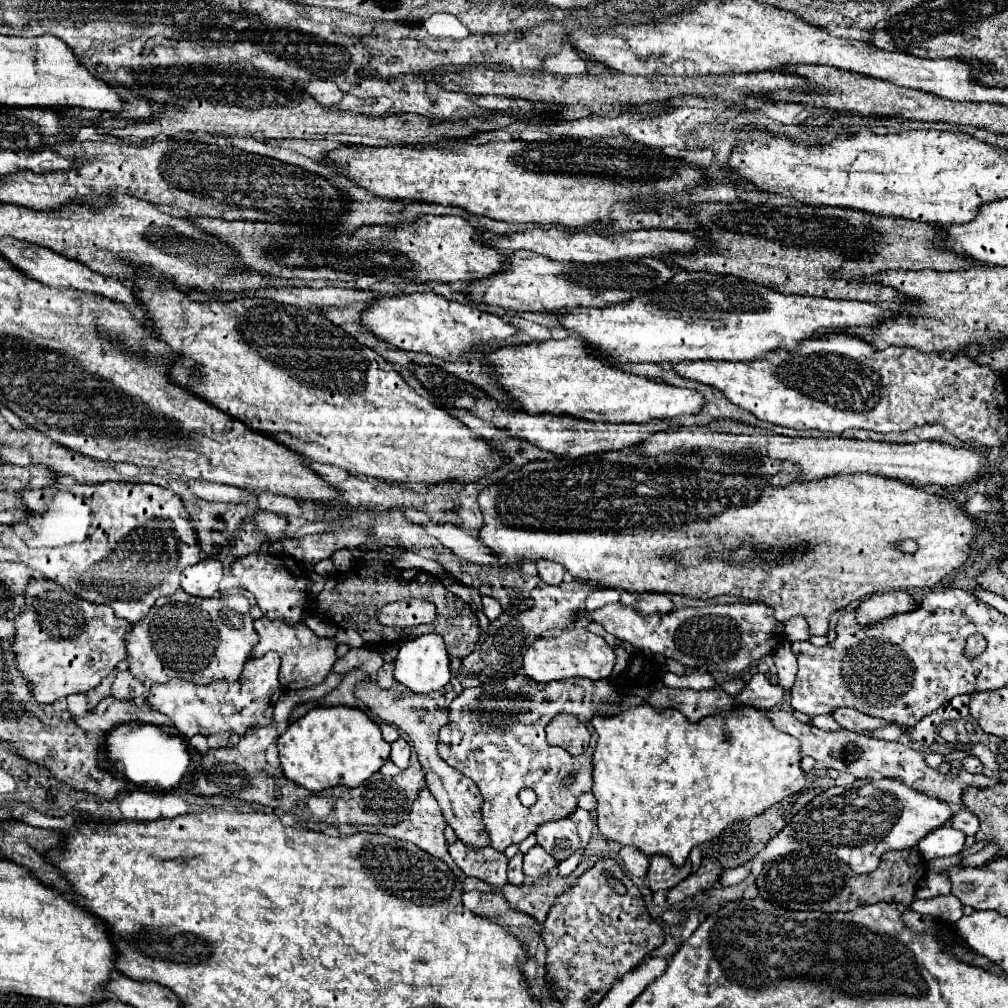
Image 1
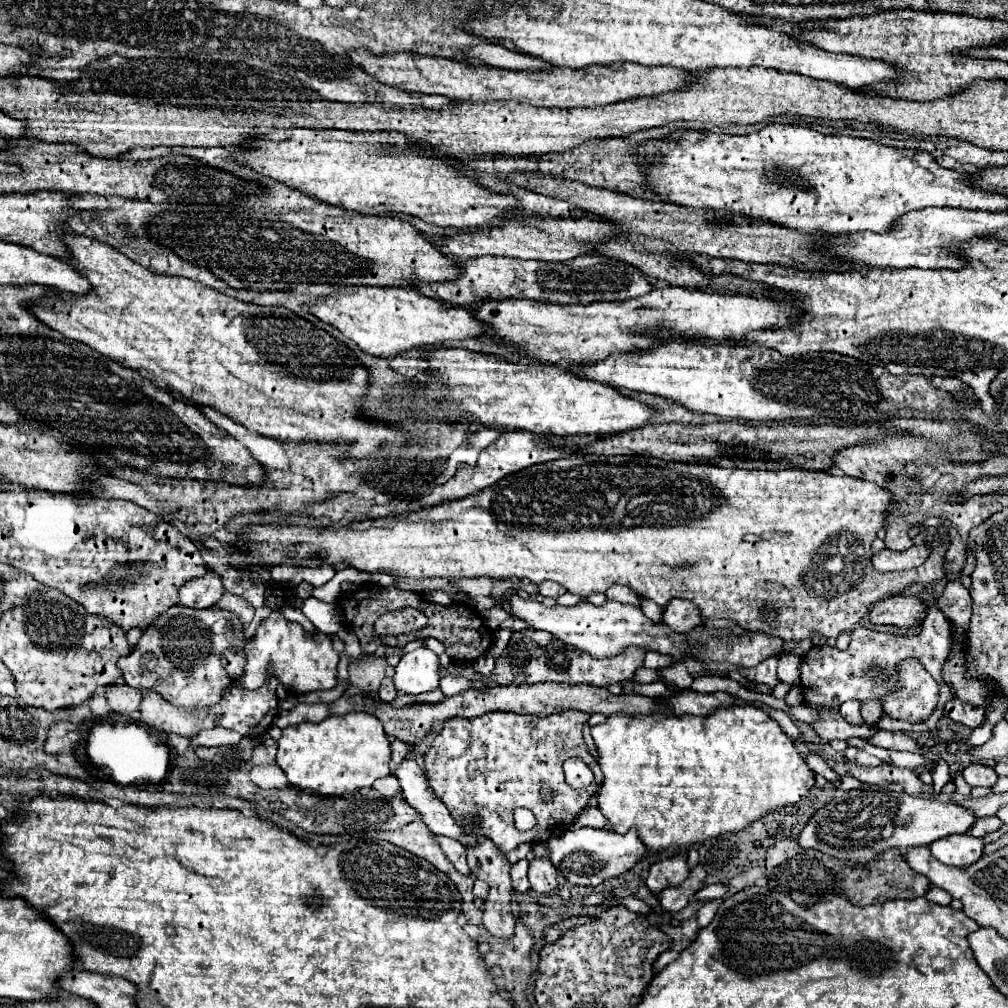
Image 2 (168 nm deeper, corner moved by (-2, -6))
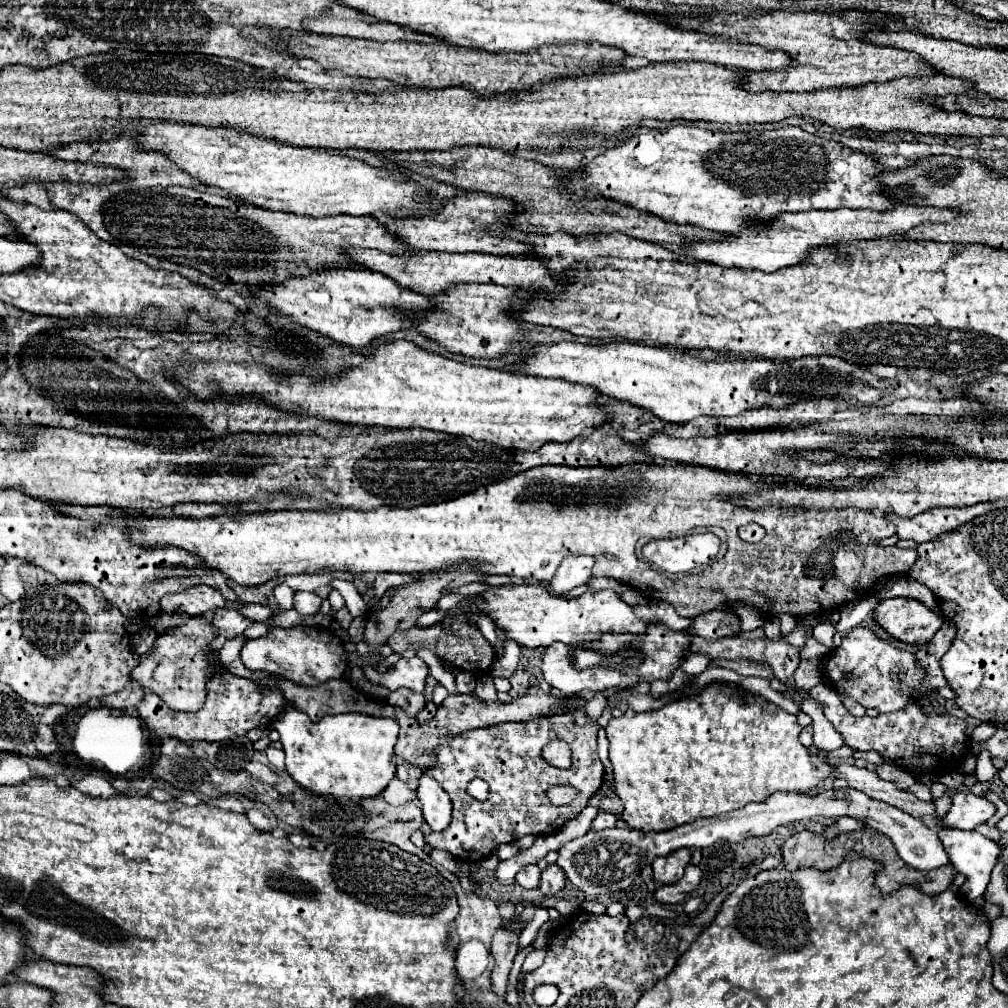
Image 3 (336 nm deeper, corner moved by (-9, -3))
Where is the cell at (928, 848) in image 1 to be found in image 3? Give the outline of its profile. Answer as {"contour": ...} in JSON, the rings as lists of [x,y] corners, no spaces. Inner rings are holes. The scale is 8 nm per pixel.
{"contour":[[[940,829],[940,841],[950,857],[954,869],[966,877],[960,895],[968,901],[980,897],[990,881],[990,871],[996,865],[1000,847],[996,841],[980,835],[978,831]]]}

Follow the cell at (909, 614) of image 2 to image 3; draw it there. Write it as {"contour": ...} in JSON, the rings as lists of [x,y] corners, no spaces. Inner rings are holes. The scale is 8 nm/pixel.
{"contour":[[[908,597],[880,601],[874,609],[874,619],[892,637],[906,643],[928,643],[942,627],[940,615]]]}

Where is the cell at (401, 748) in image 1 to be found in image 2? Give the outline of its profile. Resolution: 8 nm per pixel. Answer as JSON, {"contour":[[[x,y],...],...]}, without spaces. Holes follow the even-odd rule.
{"contour":[[[405,758],[395,768],[395,776],[397,776],[397,780],[403,788],[405,800],[421,814],[425,826],[435,836],[449,836],[449,838],[461,842],[464,846],[477,845],[478,841],[475,833],[465,835],[461,833],[461,828],[457,828],[457,824],[453,824],[453,818],[449,816],[449,810],[429,790],[425,774],[415,760]]]}

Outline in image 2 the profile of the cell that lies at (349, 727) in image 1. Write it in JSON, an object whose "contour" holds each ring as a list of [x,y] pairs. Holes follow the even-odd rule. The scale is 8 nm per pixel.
{"contour":[[[349,712],[343,716],[329,716],[319,724],[303,722],[297,726],[283,728],[283,736],[277,742],[277,764],[287,774],[291,786],[311,790],[321,796],[339,796],[359,788],[371,788],[377,778],[391,774],[391,748],[379,718],[367,712]]]}

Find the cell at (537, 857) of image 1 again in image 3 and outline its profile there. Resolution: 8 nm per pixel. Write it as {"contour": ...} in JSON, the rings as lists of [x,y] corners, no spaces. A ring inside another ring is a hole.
{"contour":[[[554,863],[554,865],[548,865],[544,871],[542,871],[542,877],[540,877],[540,891],[548,897],[554,897],[558,895],[562,889],[566,887],[566,877],[564,877],[564,871]]]}

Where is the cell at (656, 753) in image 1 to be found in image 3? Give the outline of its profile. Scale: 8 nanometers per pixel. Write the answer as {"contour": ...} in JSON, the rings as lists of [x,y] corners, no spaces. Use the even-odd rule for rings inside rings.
{"contour":[[[708,685],[700,695],[694,695],[694,697],[686,697],[686,699],[676,699],[668,705],[664,705],[662,709],[656,709],[656,711],[646,711],[646,713],[636,713],[632,709],[628,709],[622,717],[618,719],[610,719],[608,727],[606,727],[606,735],[608,735],[608,741],[610,741],[610,761],[612,761],[612,767],[614,767],[614,789],[616,789],[616,795],[618,799],[622,801],[624,805],[624,811],[622,811],[622,819],[626,821],[628,827],[632,829],[640,829],[644,833],[650,833],[650,831],[668,831],[668,829],[674,829],[674,827],[680,827],[684,823],[690,823],[690,821],[696,821],[698,817],[714,817],[714,815],[720,815],[720,813],[728,813],[728,811],[734,811],[734,809],[740,809],[744,807],[746,803],[760,803],[760,801],[766,801],[772,793],[776,791],[794,791],[794,793],[810,793],[824,777],[842,777],[846,779],[846,783],[854,789],[860,789],[864,791],[868,797],[872,799],[878,799],[878,801],[884,801],[884,803],[890,803],[914,817],[926,817],[926,815],[932,815],[934,813],[934,803],[924,803],[920,799],[916,799],[912,793],[908,791],[900,791],[898,787],[894,787],[890,781],[884,781],[880,779],[874,771],[868,771],[868,769],[860,769],[856,765],[840,765],[840,767],[832,767],[832,765],[824,765],[822,769],[816,767],[812,763],[812,757],[808,753],[808,749],[798,741],[798,733],[802,731],[802,727],[796,723],[796,717],[786,713],[784,709],[780,709],[778,705],[774,703],[760,703],[756,697],[750,697],[748,691],[742,691],[734,685]]]}

